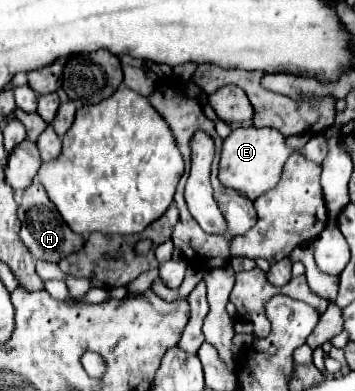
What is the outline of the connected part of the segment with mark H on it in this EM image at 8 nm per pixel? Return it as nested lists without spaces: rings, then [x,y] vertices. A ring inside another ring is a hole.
[[[33,182],[29,188],[25,188],[23,192],[23,200],[19,206],[19,220],[21,220],[21,240],[27,244],[29,252],[37,258],[37,260],[45,260],[45,262],[59,262],[61,258],[81,250],[81,246],[85,244],[85,238],[75,234],[59,216],[57,208],[53,206],[53,202],[47,198],[47,192],[43,190],[43,186],[39,182]]]

